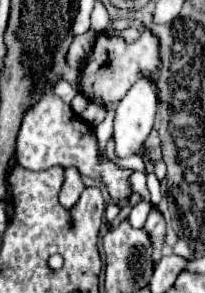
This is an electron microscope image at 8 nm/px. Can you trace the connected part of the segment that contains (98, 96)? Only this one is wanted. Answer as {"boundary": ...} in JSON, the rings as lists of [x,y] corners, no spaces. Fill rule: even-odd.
{"boundary":[[[117,19],[117,21],[111,21],[111,29],[107,31],[107,35],[103,33],[95,41],[93,53],[91,53],[91,57],[85,63],[83,73],[81,73],[81,89],[95,103],[109,105],[113,101],[119,101],[141,75],[151,75],[151,71],[155,71],[157,65],[159,65],[159,39],[157,39],[157,35],[153,31],[149,31],[145,25],[137,23],[137,21]],[[127,25],[135,25],[143,31],[141,39],[137,43],[129,45],[123,39],[117,37],[119,31]]]}

